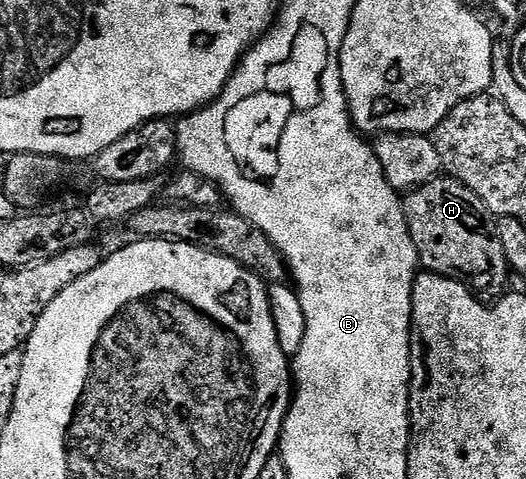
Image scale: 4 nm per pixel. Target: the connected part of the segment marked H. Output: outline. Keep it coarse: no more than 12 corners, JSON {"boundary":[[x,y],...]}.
{"boundary":[[440,176],[402,204],[424,271],[503,297],[486,204]]}

